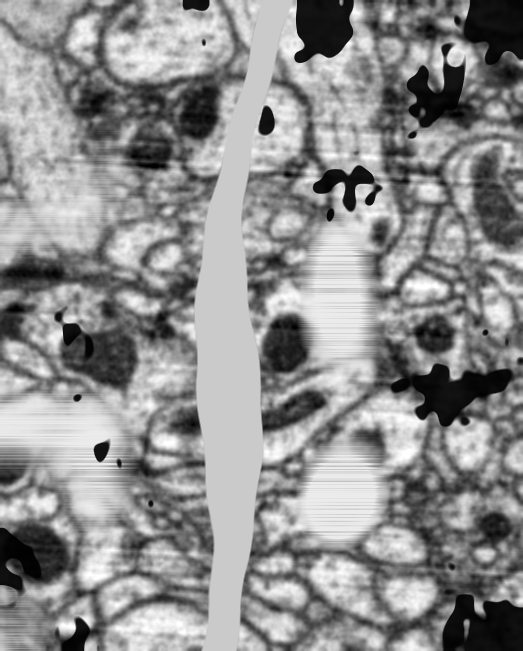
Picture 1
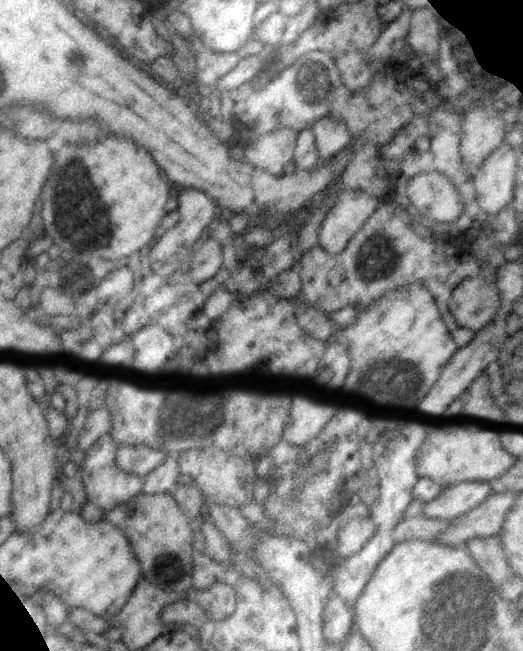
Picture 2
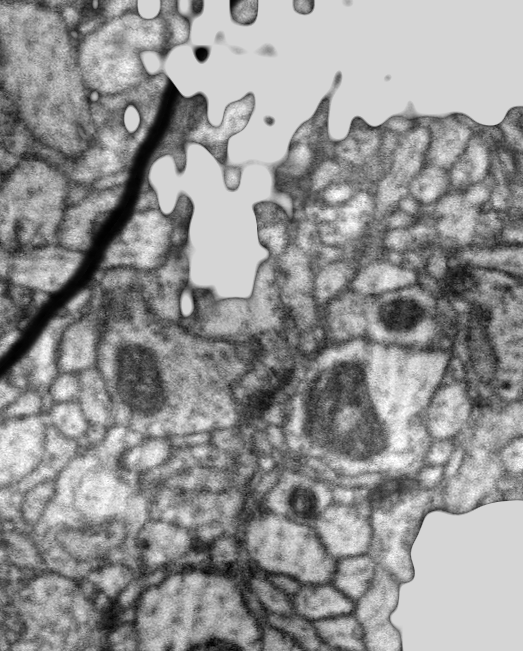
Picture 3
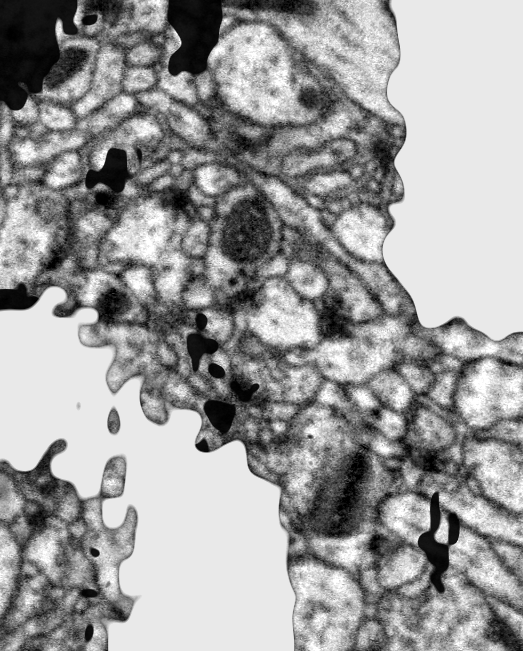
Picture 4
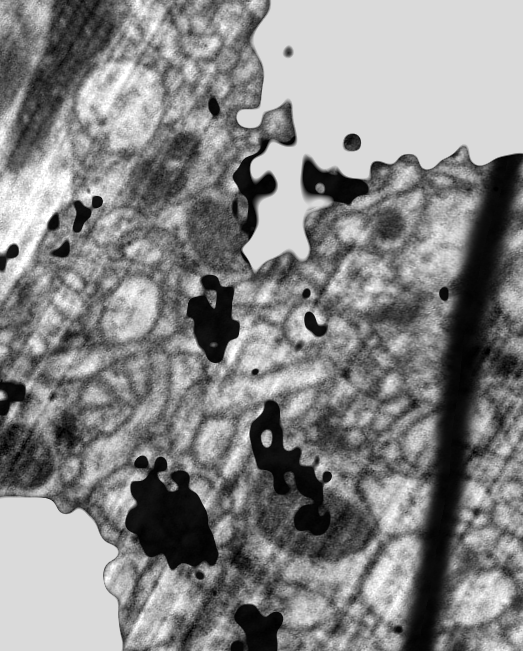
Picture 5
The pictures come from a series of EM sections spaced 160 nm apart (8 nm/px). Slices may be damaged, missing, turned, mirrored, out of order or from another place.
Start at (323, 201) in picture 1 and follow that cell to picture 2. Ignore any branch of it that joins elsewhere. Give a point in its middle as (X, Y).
(197, 210)

